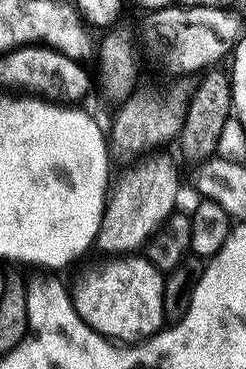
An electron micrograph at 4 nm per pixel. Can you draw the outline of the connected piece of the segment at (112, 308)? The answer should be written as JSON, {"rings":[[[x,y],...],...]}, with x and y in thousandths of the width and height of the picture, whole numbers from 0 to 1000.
{"rings":[[[496,691],[459,694],[431,718],[407,729],[358,729],[309,762],[309,775],[289,775],[285,813],[301,821],[309,835],[309,856],[325,859],[346,881],[370,886],[378,902],[402,902],[411,916],[435,919],[459,930],[565,930],[598,924],[606,913],[646,902],[654,892],[671,889],[675,862],[667,856],[667,753],[671,743],[585,691]]]}

